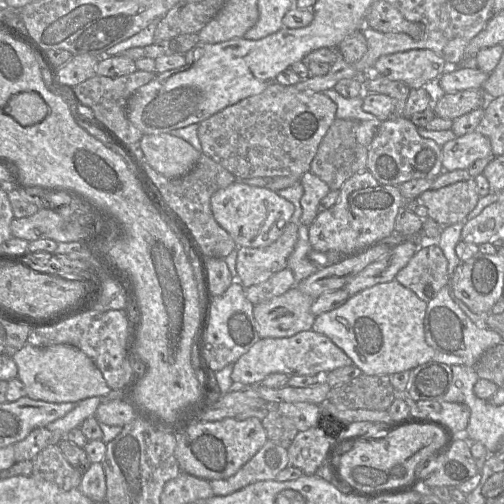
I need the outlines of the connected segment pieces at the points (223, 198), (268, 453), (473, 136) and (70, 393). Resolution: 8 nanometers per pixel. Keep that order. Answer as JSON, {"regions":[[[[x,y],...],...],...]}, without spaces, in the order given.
{"regions":[[[[234,182],[210,198],[214,219],[235,241],[237,247],[260,248],[275,242],[290,222],[294,205],[267,187]]],[[[268,439],[260,450],[233,476],[225,479],[210,480],[209,482],[214,495],[226,496],[258,481],[275,480],[277,474],[289,464],[288,450]]],[[[477,131],[448,141],[441,150],[443,171],[467,170],[476,160],[492,154],[490,139]]],[[[26,343],[12,358],[18,367],[18,378],[26,387],[27,396],[34,400],[80,402],[94,396],[105,397],[112,391],[92,359],[71,345],[35,347]]]]}

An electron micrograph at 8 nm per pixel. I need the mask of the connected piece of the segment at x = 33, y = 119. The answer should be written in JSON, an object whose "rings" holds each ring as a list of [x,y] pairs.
{"rings":[[[26,91],[11,96],[4,112],[26,127],[43,121],[49,113],[49,106],[36,91]]]}

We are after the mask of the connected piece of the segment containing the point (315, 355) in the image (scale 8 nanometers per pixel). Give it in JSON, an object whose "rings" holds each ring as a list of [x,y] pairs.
{"rings":[[[312,329],[301,331],[291,337],[261,338],[233,365],[233,382],[245,385],[261,385],[272,373],[317,376],[318,382],[325,382],[325,374],[337,368],[354,365],[351,358],[327,336]]]}

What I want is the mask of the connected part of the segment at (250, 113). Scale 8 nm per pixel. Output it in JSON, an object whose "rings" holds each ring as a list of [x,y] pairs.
{"rings":[[[275,82],[263,92],[228,106],[199,123],[202,153],[236,178],[301,176],[310,166],[325,134],[336,119],[337,105],[323,92],[298,90]]]}

